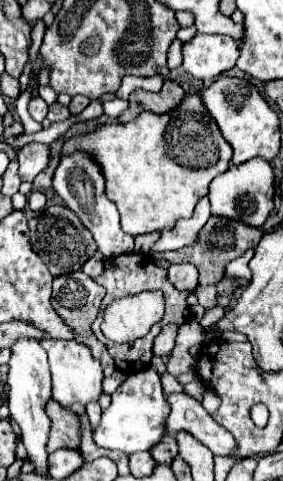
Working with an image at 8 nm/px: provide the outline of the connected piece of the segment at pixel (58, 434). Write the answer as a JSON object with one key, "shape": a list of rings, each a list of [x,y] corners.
{"shape":[[[55,399],[49,401],[47,413],[51,417],[51,433],[49,433],[49,453],[59,449],[77,449],[81,445],[81,417],[65,407],[61,407]]]}

